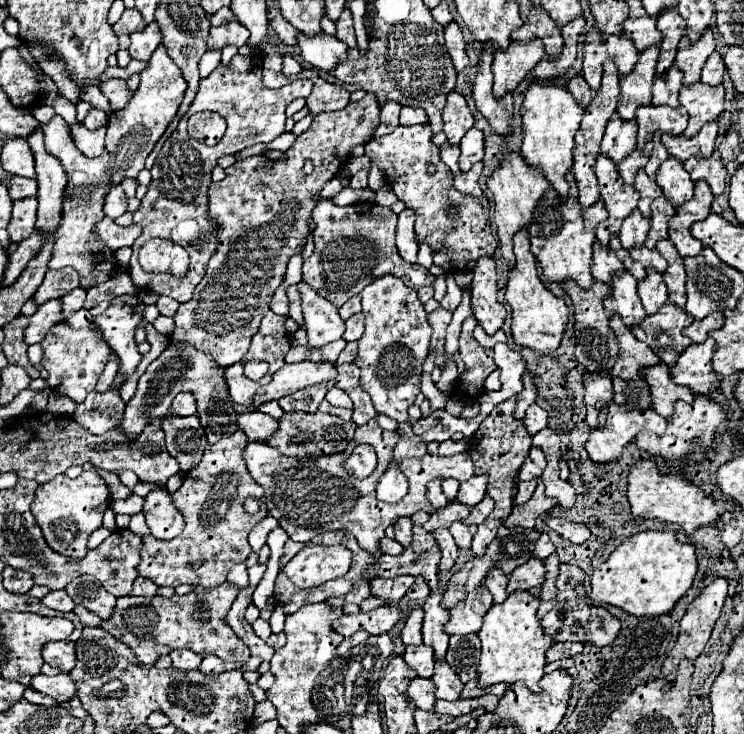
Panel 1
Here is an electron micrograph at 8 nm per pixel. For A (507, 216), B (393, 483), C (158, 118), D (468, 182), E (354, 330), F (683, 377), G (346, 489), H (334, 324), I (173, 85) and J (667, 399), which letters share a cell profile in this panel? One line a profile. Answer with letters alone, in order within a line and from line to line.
A
B
C I
D
E
F
G
H
J

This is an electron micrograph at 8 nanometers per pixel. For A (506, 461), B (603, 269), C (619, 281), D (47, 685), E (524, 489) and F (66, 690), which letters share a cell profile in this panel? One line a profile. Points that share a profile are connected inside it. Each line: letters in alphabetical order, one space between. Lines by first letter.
A
B
C
D F
E

